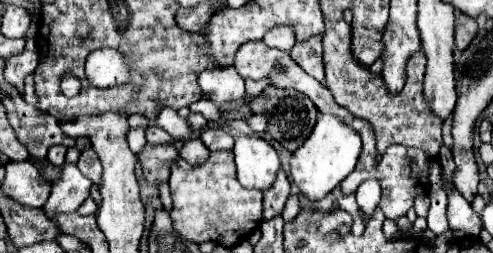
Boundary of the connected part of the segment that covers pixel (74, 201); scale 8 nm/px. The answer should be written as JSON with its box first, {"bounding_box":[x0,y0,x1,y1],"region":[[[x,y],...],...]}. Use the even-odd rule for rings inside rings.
{"bounding_box":[42,164,92,216],"region":[[[64,164],[62,176],[58,182],[52,184],[52,194],[48,202],[42,206],[46,216],[56,216],[58,212],[74,212],[80,208],[80,204],[90,196],[92,182],[80,174],[76,164]]]}

